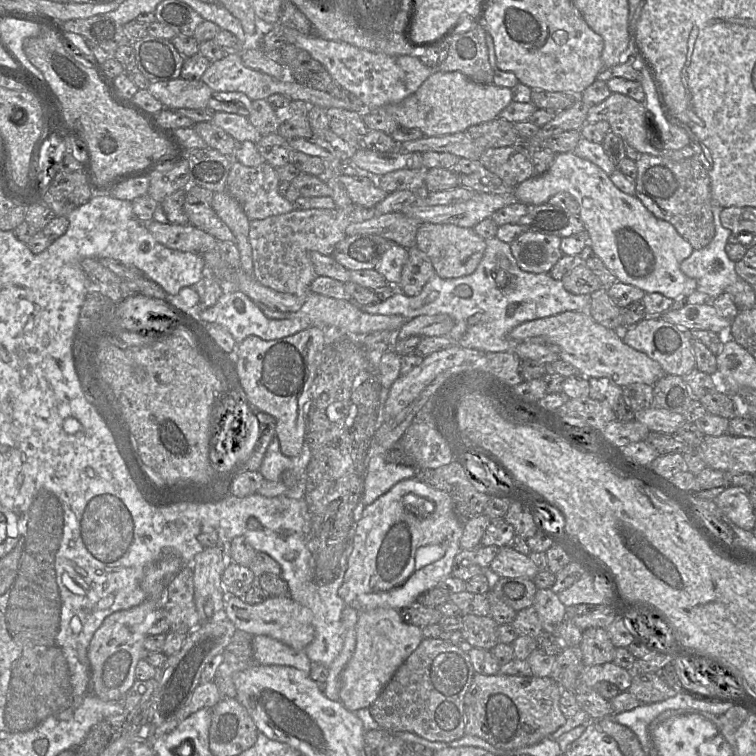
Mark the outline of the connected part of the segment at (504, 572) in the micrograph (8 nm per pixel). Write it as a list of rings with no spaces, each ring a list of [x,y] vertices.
[[[504,546],[491,562],[489,569],[500,577],[521,577],[533,579],[538,572],[538,567],[524,555],[514,549]]]

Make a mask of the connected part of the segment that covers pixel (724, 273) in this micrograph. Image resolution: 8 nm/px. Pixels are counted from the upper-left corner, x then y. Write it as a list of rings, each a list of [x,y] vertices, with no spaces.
[[[712,199],[712,214],[715,226],[713,240],[704,248],[694,250],[680,264],[681,271],[697,282],[696,299],[711,300],[725,293],[725,289],[739,277],[735,272],[735,262],[725,252],[731,231],[721,224],[723,207]]]

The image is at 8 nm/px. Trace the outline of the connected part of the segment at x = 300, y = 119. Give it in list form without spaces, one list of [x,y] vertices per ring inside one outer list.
[[[288,100],[287,103],[275,109],[278,120],[277,133],[287,140],[296,138],[311,138],[312,130],[308,120],[309,105],[301,100]]]

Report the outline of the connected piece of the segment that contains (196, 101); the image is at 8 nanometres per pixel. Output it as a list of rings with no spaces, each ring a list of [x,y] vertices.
[[[174,80],[151,82],[147,90],[165,109],[206,108],[213,90],[200,80]]]

